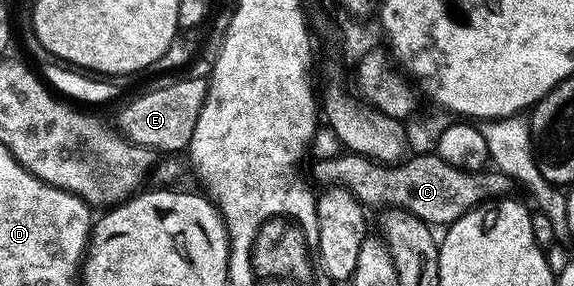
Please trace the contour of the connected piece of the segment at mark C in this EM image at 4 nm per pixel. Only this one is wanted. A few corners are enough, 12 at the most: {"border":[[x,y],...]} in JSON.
{"border":[[356,151],[315,179],[364,207],[448,227],[507,196],[500,171],[464,172],[436,153],[395,165]]}

